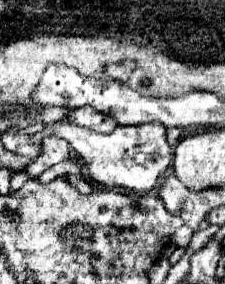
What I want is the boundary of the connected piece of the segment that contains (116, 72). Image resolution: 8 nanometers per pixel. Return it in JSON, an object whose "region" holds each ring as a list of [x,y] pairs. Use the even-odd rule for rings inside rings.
{"region":[[[132,63],[108,65],[108,67],[106,67],[106,75],[110,75],[112,79],[118,79],[118,81],[126,81],[126,79],[128,79],[128,71],[132,71],[132,69],[134,69]]]}

